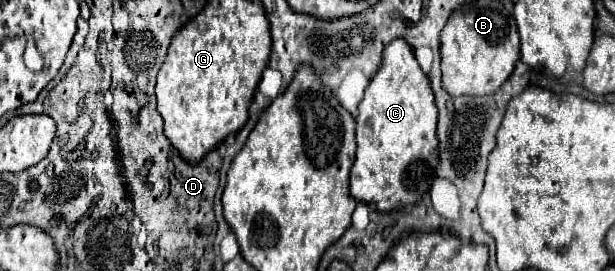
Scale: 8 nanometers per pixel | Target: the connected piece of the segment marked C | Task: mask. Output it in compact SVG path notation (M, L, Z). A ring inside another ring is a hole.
M405 39L391 41L383 51L383 61L356 117L356 157L351 167L351 195L357 201L375 203L379 211L415 205L433 183L437 163L427 163L437 151L437 107L429 77L421 71L413 49ZM415 163L415 169L409 169Z

